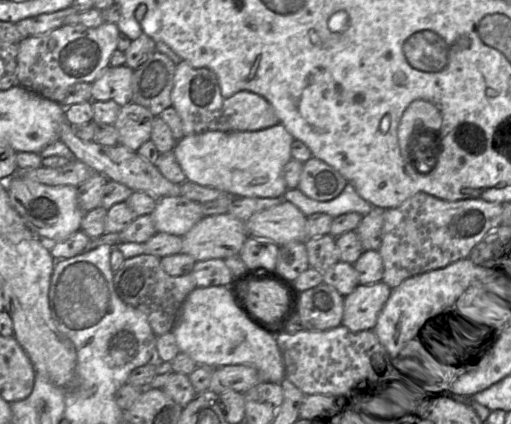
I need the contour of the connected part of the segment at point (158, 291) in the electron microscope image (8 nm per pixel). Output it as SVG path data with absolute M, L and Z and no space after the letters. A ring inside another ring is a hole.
M150 254L125 259L120 269L114 273L113 282L117 296L125 304L145 314L156 336L172 331L182 304L197 287L191 273L170 276L161 267L160 258Z

